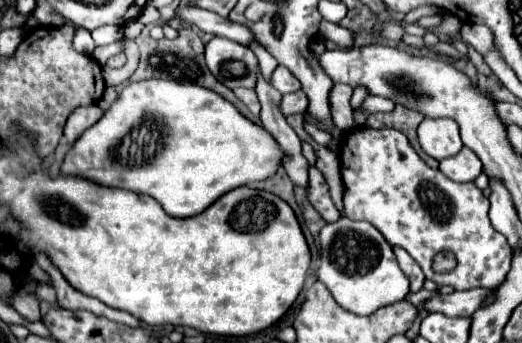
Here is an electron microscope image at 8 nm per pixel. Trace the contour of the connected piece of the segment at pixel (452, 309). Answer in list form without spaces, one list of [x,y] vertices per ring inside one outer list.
[[[472,288],[472,290],[462,290],[462,292],[452,292],[452,294],[436,294],[426,308],[430,312],[442,312],[448,316],[472,316],[478,308],[484,306],[492,290],[488,288]]]

